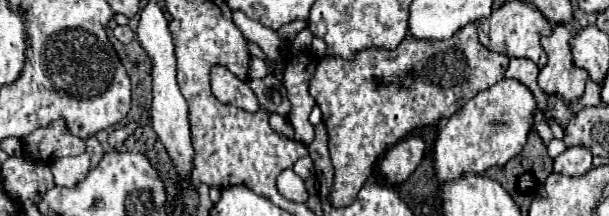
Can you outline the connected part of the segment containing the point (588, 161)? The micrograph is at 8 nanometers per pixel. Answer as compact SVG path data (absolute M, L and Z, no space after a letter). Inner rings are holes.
M584 146L566 148L560 156L554 158L554 172L564 176L582 176L592 166L592 154Z

